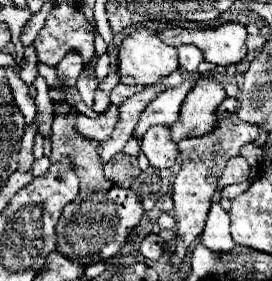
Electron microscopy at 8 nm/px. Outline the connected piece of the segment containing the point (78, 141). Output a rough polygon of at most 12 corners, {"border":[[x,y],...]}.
{"border":[[53,124],[51,164],[81,180],[57,224],[57,250],[93,264],[121,250],[145,210],[105,180],[99,142]]}

